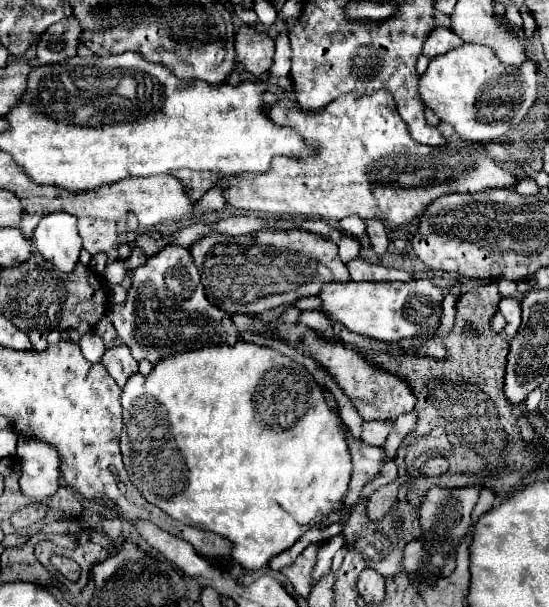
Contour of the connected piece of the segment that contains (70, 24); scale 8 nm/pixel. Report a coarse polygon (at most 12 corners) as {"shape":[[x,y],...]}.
{"shape":[[76,17],[50,25],[38,45],[40,65],[76,57]]}

